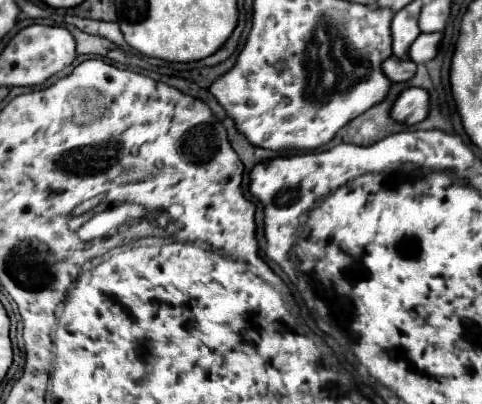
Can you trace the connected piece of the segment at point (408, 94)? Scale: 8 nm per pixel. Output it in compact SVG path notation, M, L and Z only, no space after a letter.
M407 88L401 92L401 96L395 100L391 116L397 122L403 122L407 126L419 124L429 116L429 92L423 88Z

